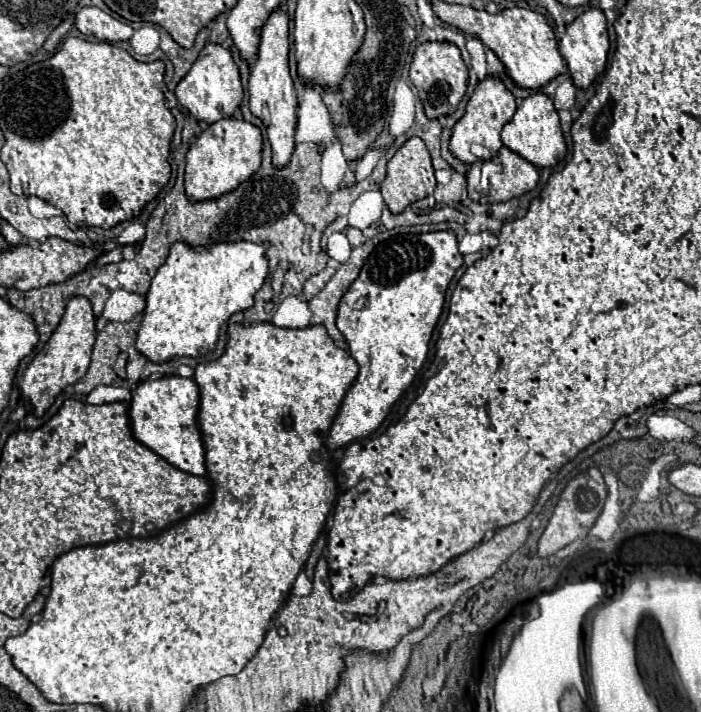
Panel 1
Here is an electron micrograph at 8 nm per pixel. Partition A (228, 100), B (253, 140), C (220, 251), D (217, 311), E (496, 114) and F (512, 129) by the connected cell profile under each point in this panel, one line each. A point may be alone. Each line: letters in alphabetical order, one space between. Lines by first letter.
A
B
C D
E
F

